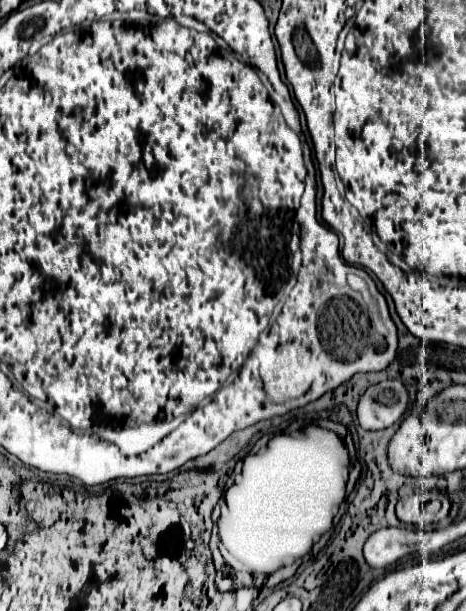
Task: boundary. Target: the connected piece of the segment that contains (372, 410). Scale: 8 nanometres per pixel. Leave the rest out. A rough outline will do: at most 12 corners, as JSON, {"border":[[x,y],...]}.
{"border":[[400,380],[370,386],[356,416],[366,430],[402,420],[410,392]]}

